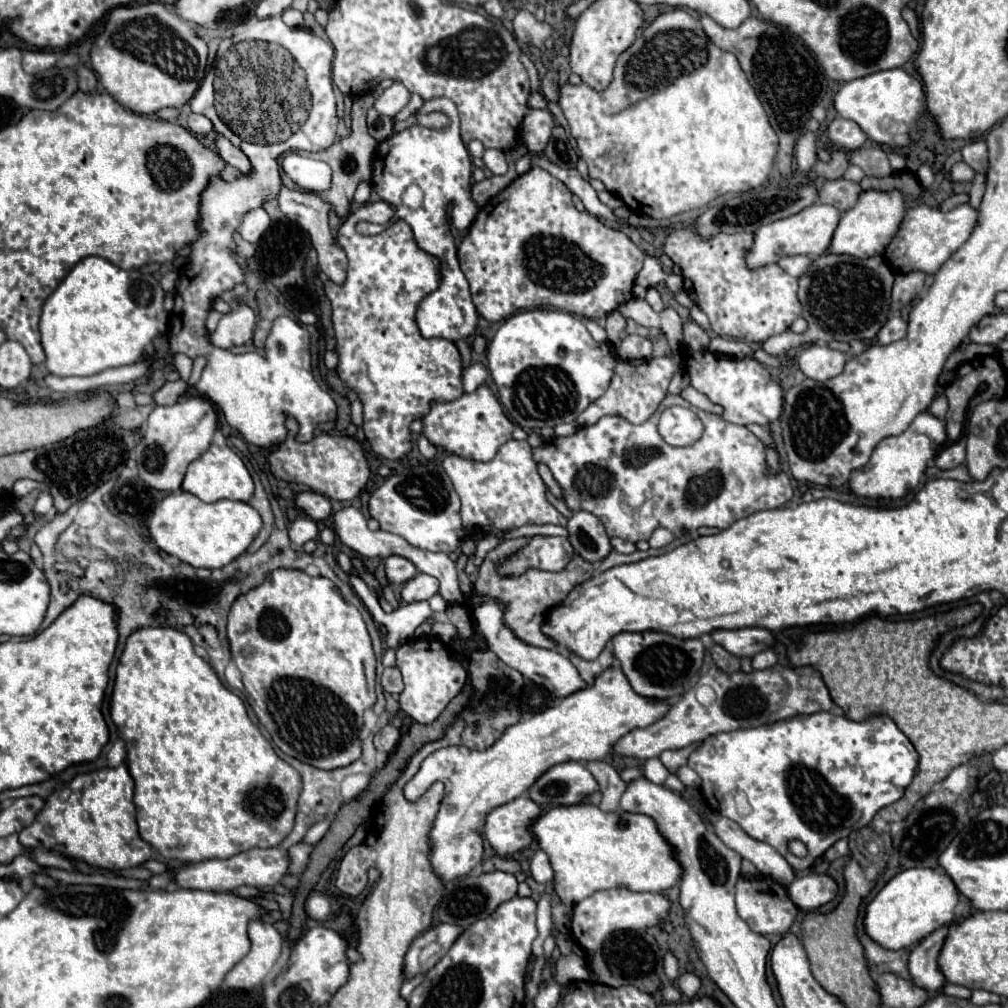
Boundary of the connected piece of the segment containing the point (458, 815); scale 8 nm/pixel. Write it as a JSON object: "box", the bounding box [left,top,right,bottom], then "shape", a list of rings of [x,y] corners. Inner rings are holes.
{"box":[405,667,671,883],"shape":[[[609,667],[595,677],[593,685],[579,689],[553,705],[525,715],[519,723],[509,727],[503,737],[485,751],[471,751],[467,747],[445,747],[431,753],[417,775],[405,785],[407,799],[419,799],[435,781],[445,783],[445,797],[431,829],[431,865],[435,873],[449,883],[455,877],[471,873],[483,859],[483,839],[479,827],[491,809],[527,795],[529,787],[549,767],[567,761],[603,759],[613,743],[635,727],[649,727],[665,717],[671,703],[653,703],[641,699],[629,687],[621,667]]]}

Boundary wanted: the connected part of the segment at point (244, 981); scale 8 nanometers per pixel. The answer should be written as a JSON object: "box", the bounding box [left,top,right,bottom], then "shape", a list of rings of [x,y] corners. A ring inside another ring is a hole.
{"box":[225,919,283,989],"shape":[[[255,919],[249,923],[247,935],[251,951],[225,975],[225,983],[233,989],[253,989],[261,985],[281,955],[283,939],[271,923]]]}

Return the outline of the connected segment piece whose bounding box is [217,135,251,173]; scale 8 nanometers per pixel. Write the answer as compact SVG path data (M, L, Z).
M223 135L217 137L217 153L219 153L219 157L221 157L225 163L237 167L241 173L247 173L247 171L251 169L249 159L245 157L245 153L243 153L239 147L235 147L235 145L233 145L227 137L223 137Z

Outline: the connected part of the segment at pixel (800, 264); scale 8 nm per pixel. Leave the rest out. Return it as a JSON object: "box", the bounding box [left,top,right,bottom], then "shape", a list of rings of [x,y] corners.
{"box":[777,255,813,277],"shape":[[[797,255],[797,257],[783,257],[783,259],[779,259],[777,265],[779,265],[783,271],[787,271],[789,275],[793,275],[793,277],[801,277],[801,275],[807,273],[807,269],[811,267],[811,263],[813,263],[811,257],[807,257],[807,255]]]}

